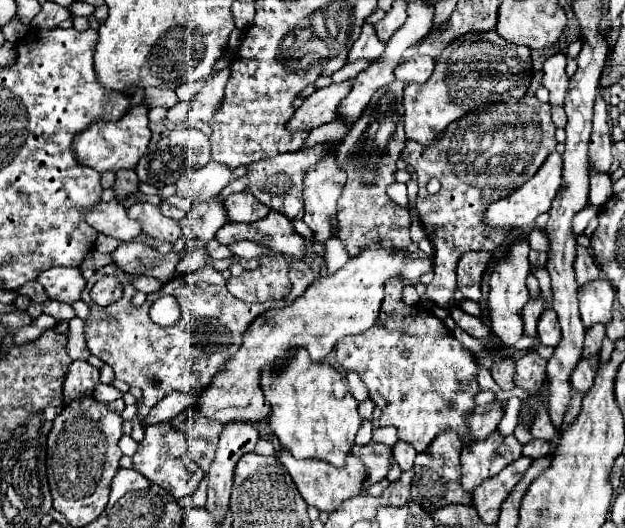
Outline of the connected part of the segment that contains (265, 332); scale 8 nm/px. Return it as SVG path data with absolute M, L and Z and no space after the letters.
M394 248L362 250L334 274L324 278L318 276L290 306L268 310L250 324L240 350L226 360L222 372L214 376L210 386L206 386L200 394L198 410L208 418L220 420L222 424L230 420L266 420L270 406L264 404L260 388L260 374L264 366L282 362L288 356L288 350L294 346L306 348L314 362L324 362L344 336L364 332L376 322L384 298L384 284L390 278L410 280L416 284L422 274L432 269L432 259L410 258L406 250Z

